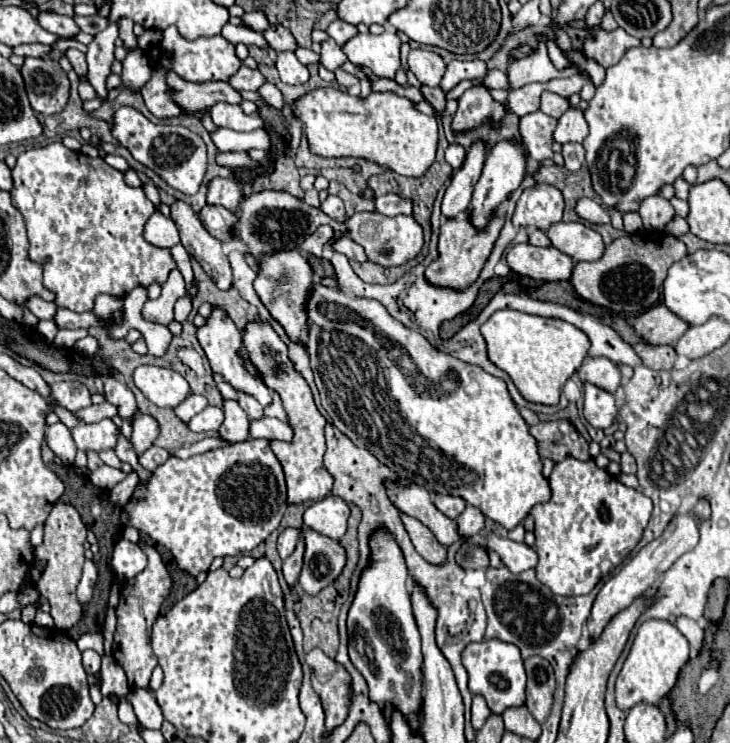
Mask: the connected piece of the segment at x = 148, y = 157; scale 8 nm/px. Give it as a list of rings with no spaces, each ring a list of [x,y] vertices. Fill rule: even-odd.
[[[120,107],[114,115],[112,135],[124,145],[136,161],[158,173],[170,187],[194,195],[206,173],[206,143],[200,135],[182,125],[154,125],[132,107]]]

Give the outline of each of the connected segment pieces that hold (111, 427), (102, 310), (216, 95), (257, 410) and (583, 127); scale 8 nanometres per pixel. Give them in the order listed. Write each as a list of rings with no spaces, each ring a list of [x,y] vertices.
[[[102,419],[100,423],[78,423],[72,429],[72,437],[82,451],[104,451],[114,449],[118,429],[110,419]]]
[[[100,295],[100,297],[96,299],[96,303],[94,303],[94,309],[92,309],[92,311],[94,311],[98,317],[108,319],[108,317],[112,315],[112,311],[122,309],[122,305],[124,305],[124,301],[122,301],[120,297],[112,297],[112,295]]]
[[[168,73],[166,77],[170,85],[172,99],[184,109],[184,111],[196,111],[196,109],[210,109],[218,101],[226,101],[232,105],[242,103],[240,91],[236,91],[226,81],[208,81],[208,83],[188,83],[180,79],[174,73]]]
[[[238,391],[238,403],[240,403],[240,407],[248,413],[250,419],[262,417],[262,405],[260,405],[256,399],[252,399],[250,395],[244,395],[242,391]]]
[[[568,109],[560,119],[558,127],[554,131],[554,139],[558,143],[582,143],[588,131],[588,123],[584,119],[584,113],[580,109]]]

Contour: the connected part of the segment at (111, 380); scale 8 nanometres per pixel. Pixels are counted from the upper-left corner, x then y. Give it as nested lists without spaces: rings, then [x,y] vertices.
[[[114,375],[104,377],[104,395],[106,395],[106,401],[110,401],[118,407],[118,415],[122,419],[128,419],[134,415],[134,411],[136,411],[134,393],[128,389],[126,383],[118,381]]]

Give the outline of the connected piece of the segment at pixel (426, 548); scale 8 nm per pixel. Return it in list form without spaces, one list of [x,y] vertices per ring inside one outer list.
[[[402,515],[402,521],[406,525],[406,531],[416,547],[416,551],[432,565],[444,565],[444,559],[448,557],[446,547],[442,547],[436,537],[432,535],[432,531],[428,527],[424,527],[418,519]]]

